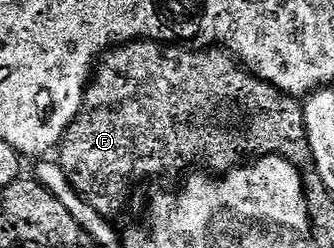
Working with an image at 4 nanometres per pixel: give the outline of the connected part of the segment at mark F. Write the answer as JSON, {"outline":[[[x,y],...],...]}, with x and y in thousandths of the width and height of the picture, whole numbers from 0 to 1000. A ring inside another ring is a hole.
{"outline":[[[404,161],[296,230],[249,387],[249,435],[171,601],[171,653],[219,766],[317,879],[341,879],[377,831],[392,754],[437,710],[476,710],[581,661],[665,702],[778,629],[847,629],[898,685],[931,661],[907,419],[740,286],[665,190],[587,202],[437,161]]]}

